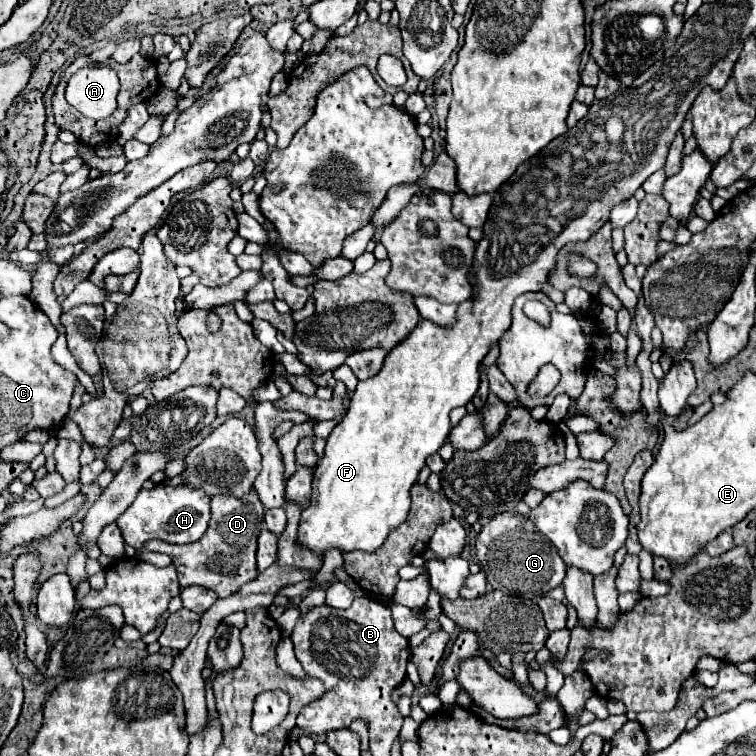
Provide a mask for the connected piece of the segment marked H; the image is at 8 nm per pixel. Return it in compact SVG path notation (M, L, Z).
M156 485L154 489L140 489L134 503L118 517L118 527L126 545L134 549L144 549L144 543L150 539L160 539L166 543L186 545L198 541L210 521L210 495L202 493L202 489L190 489L188 485Z

